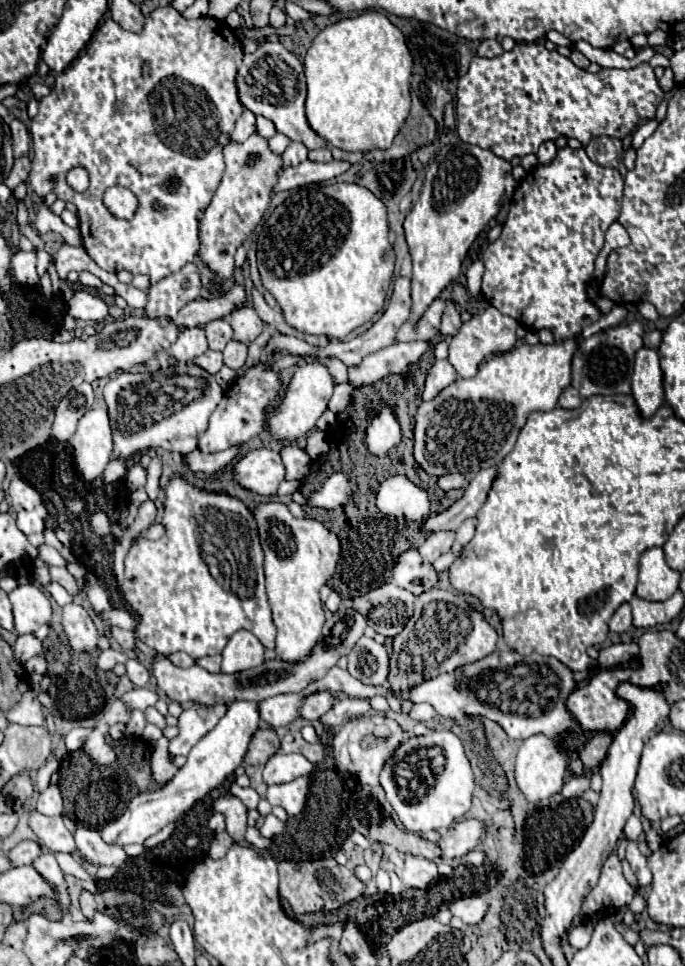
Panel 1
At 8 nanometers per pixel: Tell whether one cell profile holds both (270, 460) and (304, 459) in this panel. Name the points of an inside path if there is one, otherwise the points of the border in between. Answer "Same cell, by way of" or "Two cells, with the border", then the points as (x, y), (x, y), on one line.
Two cells, with the border (280, 453), (284, 462), (284, 467), (287, 471), (285, 480)

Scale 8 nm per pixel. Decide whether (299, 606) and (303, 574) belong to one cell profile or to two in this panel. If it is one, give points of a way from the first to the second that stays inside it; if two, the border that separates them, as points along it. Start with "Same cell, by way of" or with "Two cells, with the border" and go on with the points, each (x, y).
Same cell, by way of (306, 590)

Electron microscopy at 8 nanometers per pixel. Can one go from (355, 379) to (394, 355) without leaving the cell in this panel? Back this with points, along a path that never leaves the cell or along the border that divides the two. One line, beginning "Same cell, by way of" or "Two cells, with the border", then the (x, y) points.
Same cell, by way of (379, 363)

